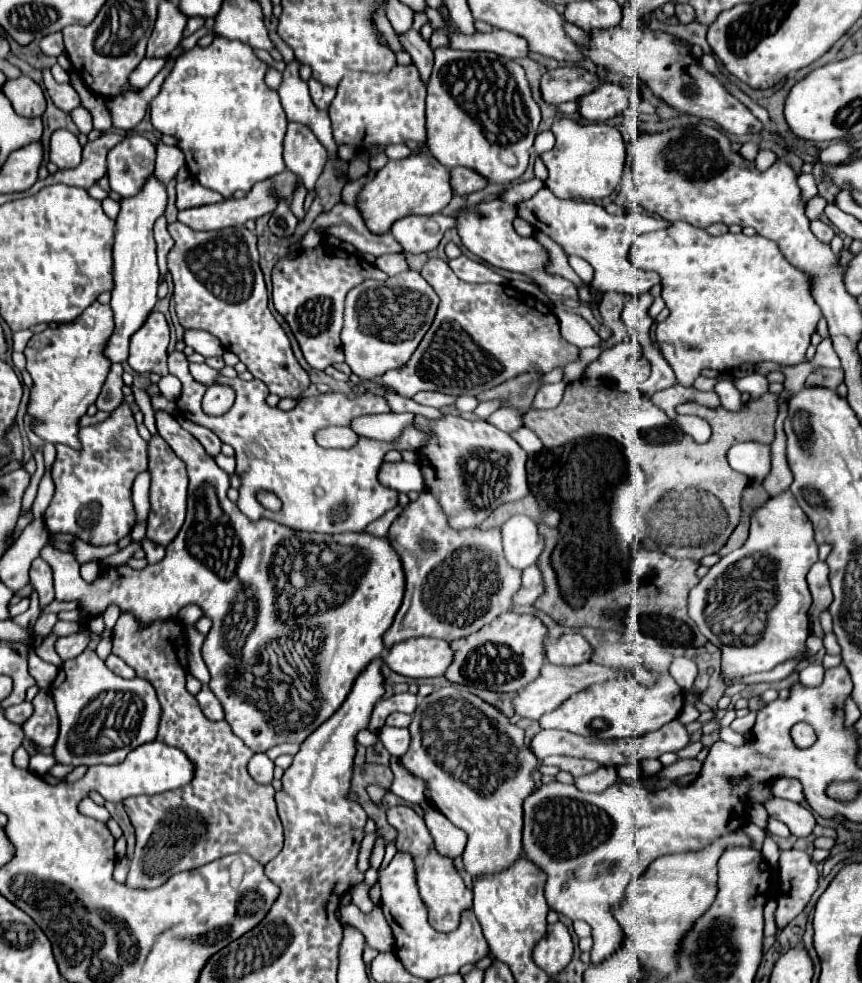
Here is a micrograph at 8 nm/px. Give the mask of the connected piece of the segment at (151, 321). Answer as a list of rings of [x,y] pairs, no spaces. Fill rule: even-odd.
[[[152,311],[144,325],[130,337],[128,363],[136,373],[168,375],[166,369],[168,323],[160,311]]]

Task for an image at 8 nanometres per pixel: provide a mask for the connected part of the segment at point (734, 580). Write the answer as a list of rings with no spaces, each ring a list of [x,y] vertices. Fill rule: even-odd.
[[[790,489],[752,511],[746,543],[712,565],[688,595],[688,617],[722,651],[724,677],[772,671],[790,659],[804,661],[808,657],[806,639],[812,597],[806,573],[816,561],[818,545],[812,523]],[[754,555],[770,559],[746,559]],[[744,619],[752,619],[752,623],[748,625]]]

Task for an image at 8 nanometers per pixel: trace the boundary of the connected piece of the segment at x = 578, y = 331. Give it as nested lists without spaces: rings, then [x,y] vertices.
[[[554,307],[554,315],[558,317],[562,337],[568,343],[578,345],[578,347],[590,347],[590,345],[600,345],[602,343],[602,339],[594,333],[590,323],[586,319],[582,319],[580,315],[564,311],[562,307]]]

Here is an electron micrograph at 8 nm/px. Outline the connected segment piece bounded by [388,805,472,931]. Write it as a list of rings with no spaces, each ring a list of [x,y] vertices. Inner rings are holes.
[[[392,807],[388,809],[388,821],[396,827],[396,847],[398,851],[408,851],[414,857],[416,863],[416,879],[418,879],[418,889],[420,897],[428,907],[428,921],[436,931],[454,931],[460,923],[460,917],[464,911],[472,909],[472,891],[466,889],[462,877],[454,869],[452,861],[448,857],[442,857],[436,847],[434,839],[428,833],[424,819],[416,815],[410,807]]]

